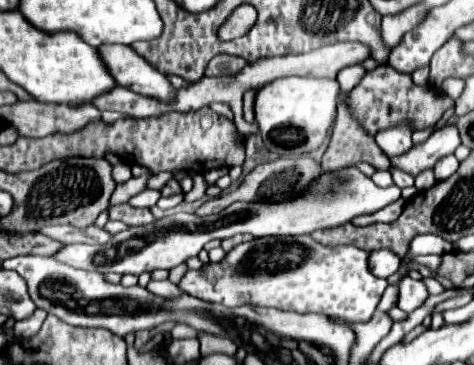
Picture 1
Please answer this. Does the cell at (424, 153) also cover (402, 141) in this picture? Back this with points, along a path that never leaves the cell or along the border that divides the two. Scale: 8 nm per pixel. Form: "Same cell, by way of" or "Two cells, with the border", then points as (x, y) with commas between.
Two cells, with the border (390, 156), (403, 155), (412, 148), (412, 145)

